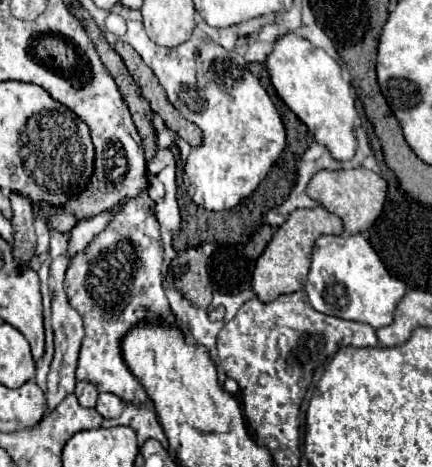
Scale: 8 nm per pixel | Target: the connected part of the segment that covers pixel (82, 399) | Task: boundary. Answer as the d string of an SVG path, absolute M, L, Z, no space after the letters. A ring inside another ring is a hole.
M77 382L77 386L75 386L75 396L83 408L95 408L97 394L99 392L89 382Z

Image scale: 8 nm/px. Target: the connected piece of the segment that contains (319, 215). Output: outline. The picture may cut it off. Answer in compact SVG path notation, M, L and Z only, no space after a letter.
M321 206L307 208L307 210L295 210L287 218L287 222L277 230L273 240L267 244L265 252L255 262L253 280L251 280L251 290L253 290L255 298L259 298L263 304L269 304L281 294L293 294L293 292L303 290L307 272L309 272L311 248L313 248L317 236L323 236L323 234L339 236L341 232L343 232L341 220Z

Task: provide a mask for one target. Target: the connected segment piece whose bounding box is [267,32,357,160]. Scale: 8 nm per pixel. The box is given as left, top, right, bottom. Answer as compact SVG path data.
M287 32L275 40L273 50L267 56L267 72L281 100L313 132L315 140L325 144L337 160L353 158L357 146L353 136L355 100L351 84L345 80L337 62L325 50L315 48L307 38Z

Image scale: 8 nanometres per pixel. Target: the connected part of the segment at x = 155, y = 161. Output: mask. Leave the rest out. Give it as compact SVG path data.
M170 148L160 149L158 154L147 162L149 171L160 172L163 168L175 161L175 156Z

